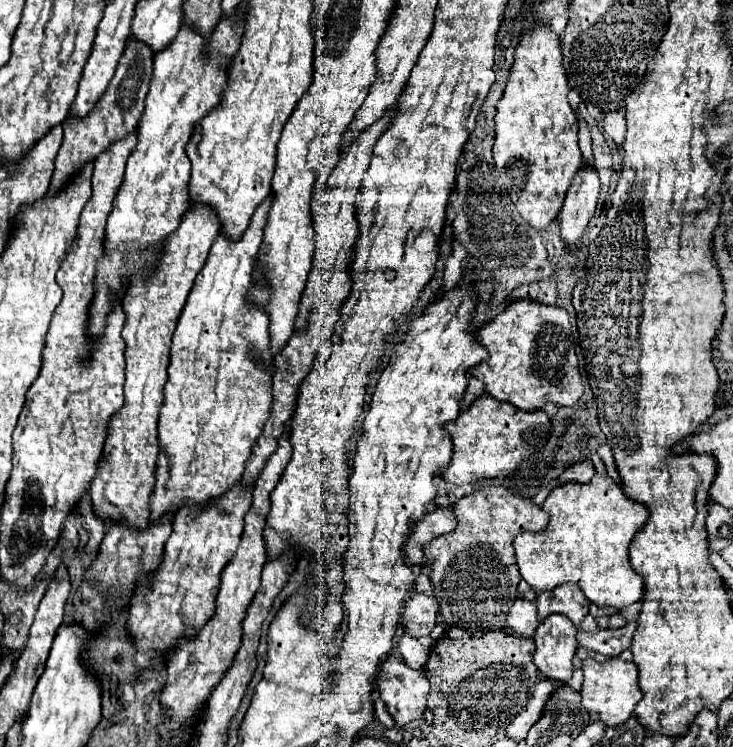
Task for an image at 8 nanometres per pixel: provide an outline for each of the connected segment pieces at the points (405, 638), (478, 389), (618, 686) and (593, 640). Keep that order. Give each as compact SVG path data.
M402 635L402 639L398 641L398 651L402 653L406 665L412 669L422 669L430 655L430 651L422 647L422 643L410 635Z
M470 377L468 379L468 387L466 387L466 393L464 393L464 399L462 399L462 403L464 405L470 405L476 397L480 397L484 393L484 385L482 385L482 381L478 381L476 377Z
M584 659L584 685L582 685L582 707L588 711L592 721L600 721L606 727L622 725L632 717L636 703L642 699L642 691L638 687L638 667L632 661L622 659Z
M628 621L628 625L620 629L598 629L594 633L578 631L578 645L602 653L606 657L618 657L624 649L630 647L634 631L636 631L636 621Z

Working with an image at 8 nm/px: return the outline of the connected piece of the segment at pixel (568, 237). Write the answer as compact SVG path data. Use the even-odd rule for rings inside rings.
M584 165L572 179L560 211L562 239L568 247L572 249L580 247L582 237L588 229L588 223L596 211L598 193L600 193L598 173L594 167Z

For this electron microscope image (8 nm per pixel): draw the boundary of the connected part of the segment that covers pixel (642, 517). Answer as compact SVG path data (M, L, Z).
M594 475L590 483L564 483L550 491L542 509L550 515L550 523L544 531L522 533L514 541L518 567L522 579L526 579L534 591L550 591L560 583L576 583L590 603L598 607L628 607L642 601L644 581L632 569L628 547L640 531L650 511L630 501L622 487L608 475Z

